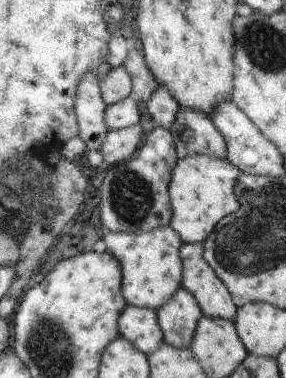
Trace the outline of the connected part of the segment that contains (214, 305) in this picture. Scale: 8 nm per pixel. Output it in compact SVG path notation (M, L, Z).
M182 243L182 285L199 303L202 315L234 321L238 307L225 284L203 257L204 243Z

